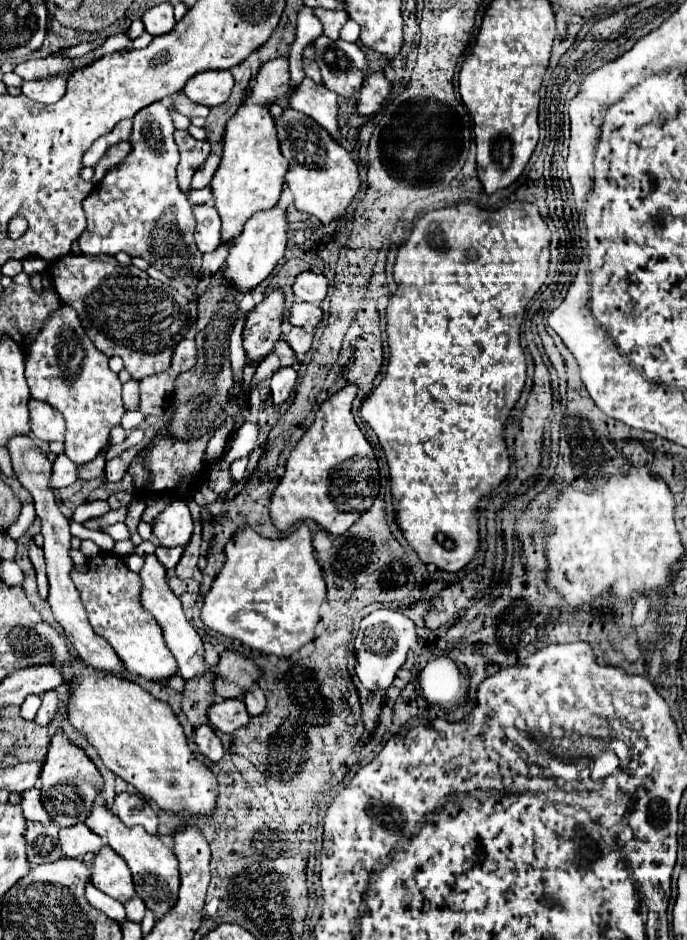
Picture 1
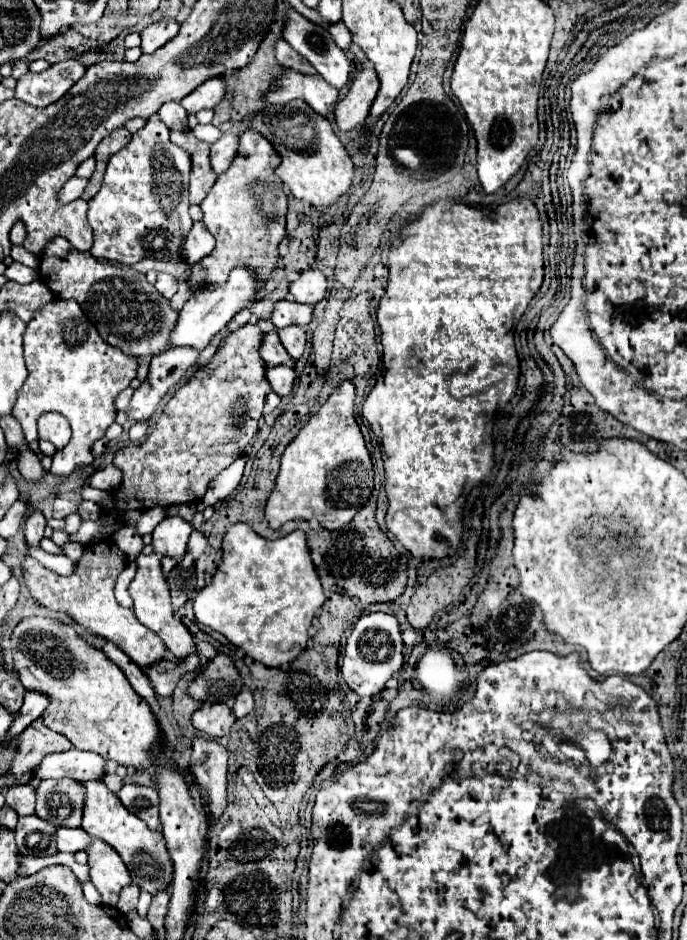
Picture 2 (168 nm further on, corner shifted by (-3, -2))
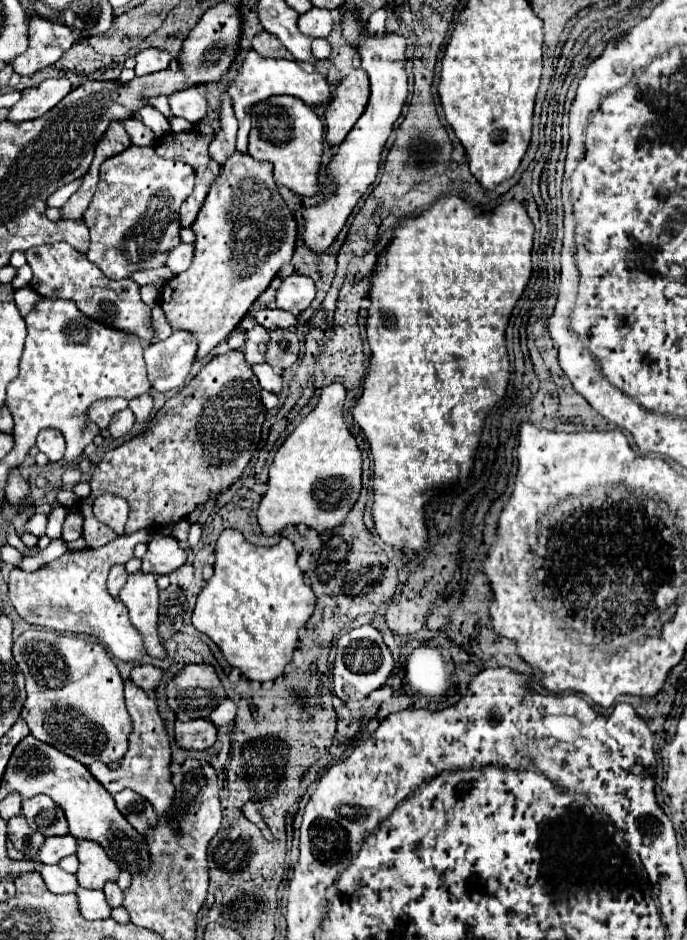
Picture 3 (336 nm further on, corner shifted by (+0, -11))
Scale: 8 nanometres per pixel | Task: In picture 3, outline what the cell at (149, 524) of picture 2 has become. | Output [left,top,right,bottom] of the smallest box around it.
[8,529,152,661]

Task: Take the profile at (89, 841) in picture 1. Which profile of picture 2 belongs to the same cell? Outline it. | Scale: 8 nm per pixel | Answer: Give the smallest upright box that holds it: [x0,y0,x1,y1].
[57,828,91,852]

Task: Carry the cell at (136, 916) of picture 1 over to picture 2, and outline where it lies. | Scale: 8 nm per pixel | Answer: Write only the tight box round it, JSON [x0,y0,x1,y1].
[117,884,139,914]

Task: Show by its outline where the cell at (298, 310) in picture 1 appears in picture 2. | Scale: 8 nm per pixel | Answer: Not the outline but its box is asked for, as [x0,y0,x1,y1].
[271,300,313,328]

